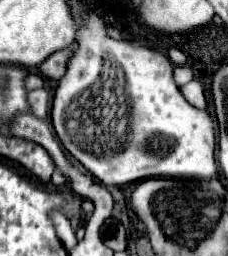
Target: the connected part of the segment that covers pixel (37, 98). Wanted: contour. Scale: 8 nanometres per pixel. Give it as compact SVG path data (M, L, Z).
M37 89L37 91L29 91L29 103L33 107L33 115L37 117L47 117L49 113L49 93L45 89Z

